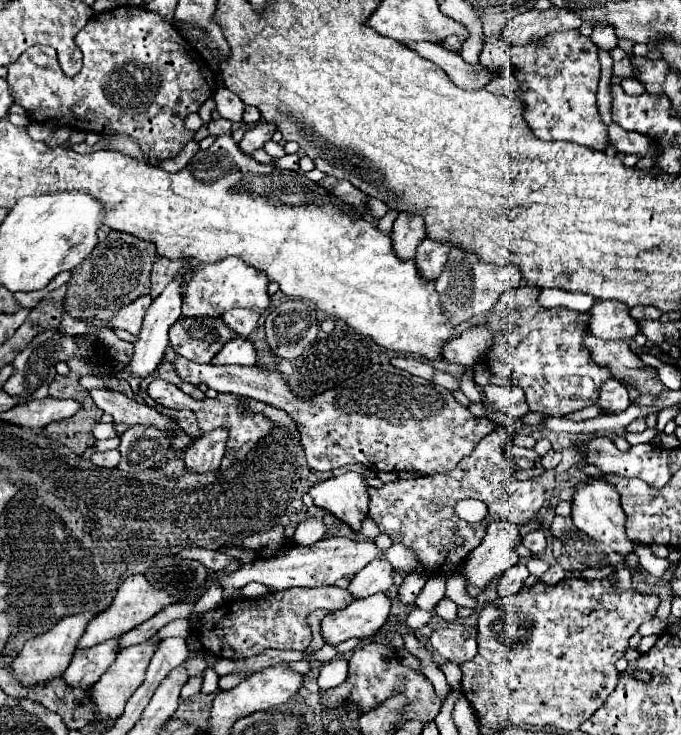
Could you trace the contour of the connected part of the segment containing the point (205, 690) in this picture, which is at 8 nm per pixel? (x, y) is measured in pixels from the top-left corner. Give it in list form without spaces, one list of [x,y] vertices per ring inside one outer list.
[[[208,668],[202,680],[202,694],[212,694],[216,690],[218,690],[218,674],[212,668]]]

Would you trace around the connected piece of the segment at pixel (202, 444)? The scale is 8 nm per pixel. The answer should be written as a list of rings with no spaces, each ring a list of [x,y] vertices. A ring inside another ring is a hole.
[[[218,428],[210,434],[204,434],[204,438],[196,438],[194,446],[190,446],[184,452],[184,462],[190,472],[206,474],[220,468],[220,460],[224,458],[226,448],[226,430]]]

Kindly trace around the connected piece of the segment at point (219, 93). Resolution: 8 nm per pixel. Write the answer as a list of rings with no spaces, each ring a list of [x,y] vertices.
[[[218,88],[214,94],[216,100],[216,110],[220,112],[222,118],[230,120],[230,122],[242,122],[242,114],[244,114],[244,104],[238,96],[234,96],[228,88]]]

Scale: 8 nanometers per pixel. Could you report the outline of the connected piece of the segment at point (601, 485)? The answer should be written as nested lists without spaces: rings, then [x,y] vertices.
[[[594,478],[588,484],[576,486],[576,494],[572,500],[572,520],[574,520],[574,526],[580,528],[580,532],[586,532],[594,540],[608,542],[612,550],[622,556],[628,556],[634,550],[634,544],[626,538],[626,532],[624,532],[626,516],[620,506],[620,496],[616,488],[602,478]]]

